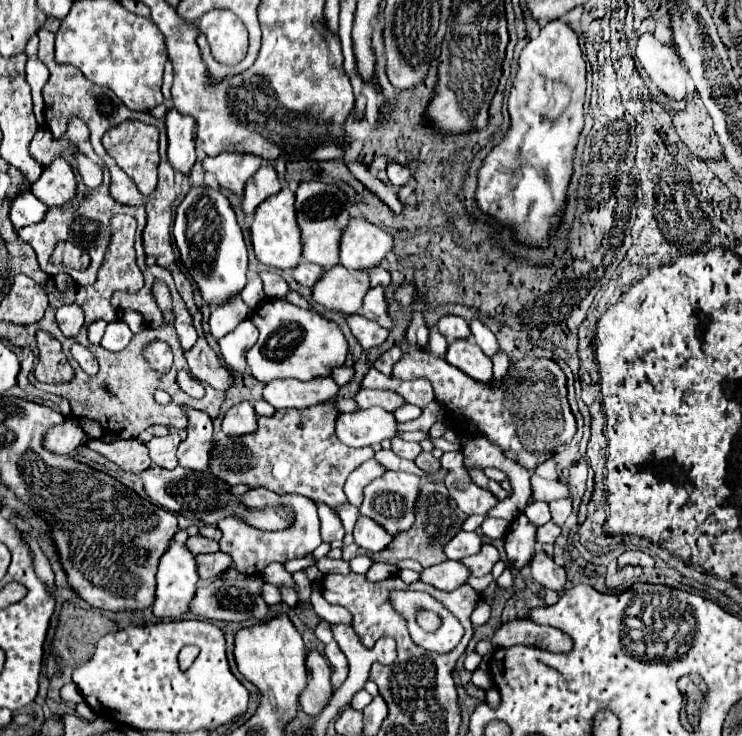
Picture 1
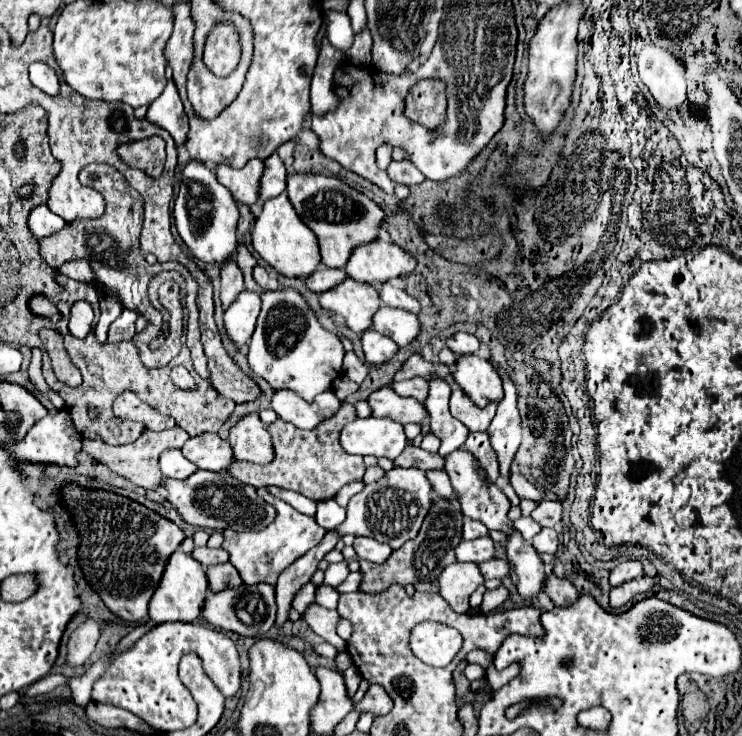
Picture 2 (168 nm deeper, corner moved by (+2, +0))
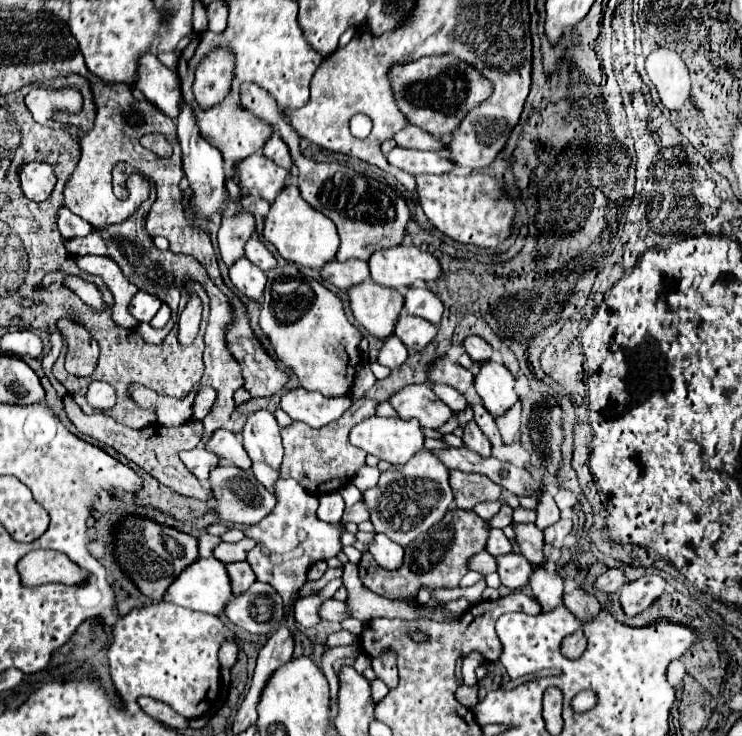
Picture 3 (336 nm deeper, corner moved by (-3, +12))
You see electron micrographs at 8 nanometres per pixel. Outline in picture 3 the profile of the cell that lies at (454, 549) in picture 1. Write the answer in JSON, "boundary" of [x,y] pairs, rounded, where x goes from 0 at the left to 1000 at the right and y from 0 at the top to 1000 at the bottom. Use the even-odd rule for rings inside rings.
{"boundary":[[[664,717],[659,723],[659,734],[656,734],[656,745],[654,745],[659,753],[664,755],[675,755],[675,753],[686,753],[691,750],[691,739],[683,734],[683,728],[678,726],[678,720],[673,717]]]}

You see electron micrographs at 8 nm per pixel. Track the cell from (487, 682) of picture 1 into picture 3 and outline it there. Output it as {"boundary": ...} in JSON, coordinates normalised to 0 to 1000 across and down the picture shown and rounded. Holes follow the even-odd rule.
{"boundary":[[[623,929],[616,935],[613,947],[620,957],[632,963],[637,963],[646,954],[644,931],[629,932],[627,929]]]}

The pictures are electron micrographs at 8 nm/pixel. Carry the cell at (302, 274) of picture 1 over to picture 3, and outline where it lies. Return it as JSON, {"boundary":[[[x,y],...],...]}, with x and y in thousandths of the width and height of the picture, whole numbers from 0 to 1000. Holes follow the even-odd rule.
{"boundary":[[[446,353],[443,359],[435,361],[433,378],[457,394],[470,394],[497,378],[497,361],[489,353],[468,353],[468,356],[454,356]]]}

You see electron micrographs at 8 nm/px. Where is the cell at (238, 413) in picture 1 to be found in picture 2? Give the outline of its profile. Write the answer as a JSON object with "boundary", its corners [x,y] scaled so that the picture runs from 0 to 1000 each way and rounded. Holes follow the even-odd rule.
{"boundary":[[[332,563],[313,582],[307,601],[313,603],[315,622],[345,630],[361,630],[369,622],[364,590],[358,587],[348,563]]]}

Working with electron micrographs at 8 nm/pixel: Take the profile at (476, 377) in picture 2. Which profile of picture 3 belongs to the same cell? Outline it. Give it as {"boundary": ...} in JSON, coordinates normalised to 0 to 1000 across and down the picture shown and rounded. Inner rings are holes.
{"boundary":[[[664,489],[646,495],[646,500],[648,503],[640,511],[640,530],[656,560],[670,571],[699,543],[694,533],[694,514],[681,497]]]}

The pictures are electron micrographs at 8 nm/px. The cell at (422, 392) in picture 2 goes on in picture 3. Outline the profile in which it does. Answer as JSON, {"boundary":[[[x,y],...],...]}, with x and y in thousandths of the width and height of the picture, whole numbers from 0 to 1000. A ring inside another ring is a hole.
{"boundary":[[[581,522],[581,530],[611,557],[611,560],[621,560],[629,552],[629,543],[621,533],[616,533],[613,527],[602,524],[602,522]]]}

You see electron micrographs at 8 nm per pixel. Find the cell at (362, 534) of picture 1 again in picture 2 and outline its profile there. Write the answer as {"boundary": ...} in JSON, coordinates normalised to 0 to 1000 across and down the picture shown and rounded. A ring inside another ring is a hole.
{"boundary":[[[480,728],[474,742],[477,742],[482,758],[491,758],[491,761],[499,761],[499,764],[507,764],[507,766],[515,766],[528,750],[528,745],[523,739],[507,736],[507,734],[493,731],[493,728],[485,728],[485,731]]]}

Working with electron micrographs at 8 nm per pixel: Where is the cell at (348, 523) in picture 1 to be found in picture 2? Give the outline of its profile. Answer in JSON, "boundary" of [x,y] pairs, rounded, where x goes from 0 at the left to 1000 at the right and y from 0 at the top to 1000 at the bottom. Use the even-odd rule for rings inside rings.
{"boundary":[[[450,677],[429,682],[426,709],[429,709],[434,717],[447,720],[447,717],[453,717],[456,712],[461,712],[464,707],[466,707],[466,690],[461,690]]]}

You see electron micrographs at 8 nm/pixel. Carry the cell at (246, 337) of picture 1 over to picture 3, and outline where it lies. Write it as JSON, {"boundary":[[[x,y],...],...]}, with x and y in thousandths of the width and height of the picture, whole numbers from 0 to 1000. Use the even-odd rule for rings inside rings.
{"boundary":[[[330,348],[325,353],[319,353],[311,364],[309,364],[309,375],[311,383],[330,399],[344,405],[346,410],[352,410],[354,402],[354,391],[360,383],[360,375],[352,364],[346,364],[344,359],[338,359]]]}

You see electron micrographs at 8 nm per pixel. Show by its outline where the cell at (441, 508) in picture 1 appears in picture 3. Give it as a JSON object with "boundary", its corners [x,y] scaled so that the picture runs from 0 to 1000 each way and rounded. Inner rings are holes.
{"boundary":[[[608,690],[600,698],[600,704],[592,712],[586,712],[575,726],[562,728],[551,742],[546,742],[546,761],[538,774],[516,774],[503,761],[503,755],[492,750],[484,761],[484,785],[492,799],[527,815],[551,815],[565,804],[565,799],[613,799],[619,796],[621,785],[632,777],[632,758],[654,745],[659,720],[662,715],[654,707],[648,707],[640,696]]]}

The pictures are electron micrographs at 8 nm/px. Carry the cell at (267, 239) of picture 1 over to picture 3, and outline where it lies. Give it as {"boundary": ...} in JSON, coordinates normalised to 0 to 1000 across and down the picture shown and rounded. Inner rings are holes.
{"boundary":[[[398,250],[387,253],[365,277],[365,285],[357,296],[354,321],[373,337],[373,342],[384,353],[416,364],[433,364],[441,353],[449,353],[457,337],[457,318],[451,304],[443,296],[438,296],[438,291],[416,283],[416,277],[411,277]]]}

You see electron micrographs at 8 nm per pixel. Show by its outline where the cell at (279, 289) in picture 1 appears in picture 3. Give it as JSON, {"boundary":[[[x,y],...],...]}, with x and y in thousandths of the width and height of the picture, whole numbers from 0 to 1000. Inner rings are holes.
{"boundary":[[[346,318],[338,321],[338,326],[330,332],[330,348],[344,359],[352,361],[354,367],[365,367],[373,361],[373,353],[368,345],[360,340],[360,334],[346,323]]]}

